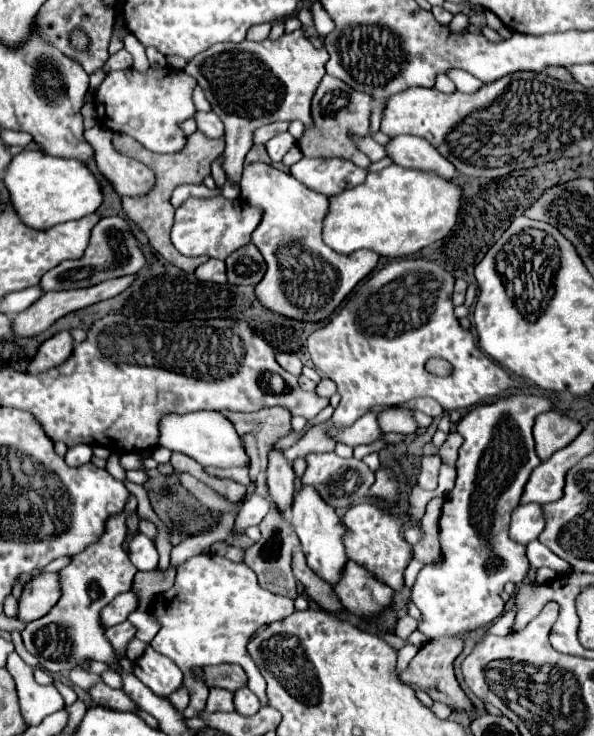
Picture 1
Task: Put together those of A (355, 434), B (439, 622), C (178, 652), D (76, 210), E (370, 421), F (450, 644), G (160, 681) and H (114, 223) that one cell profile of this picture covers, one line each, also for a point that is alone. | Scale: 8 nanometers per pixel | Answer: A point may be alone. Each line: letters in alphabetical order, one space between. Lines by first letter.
A E
B
C
D
F
G
H

